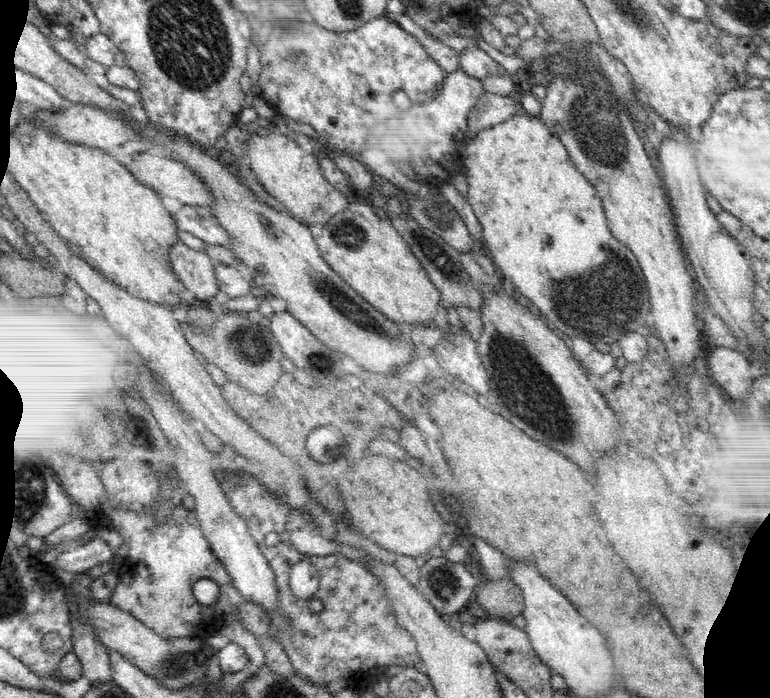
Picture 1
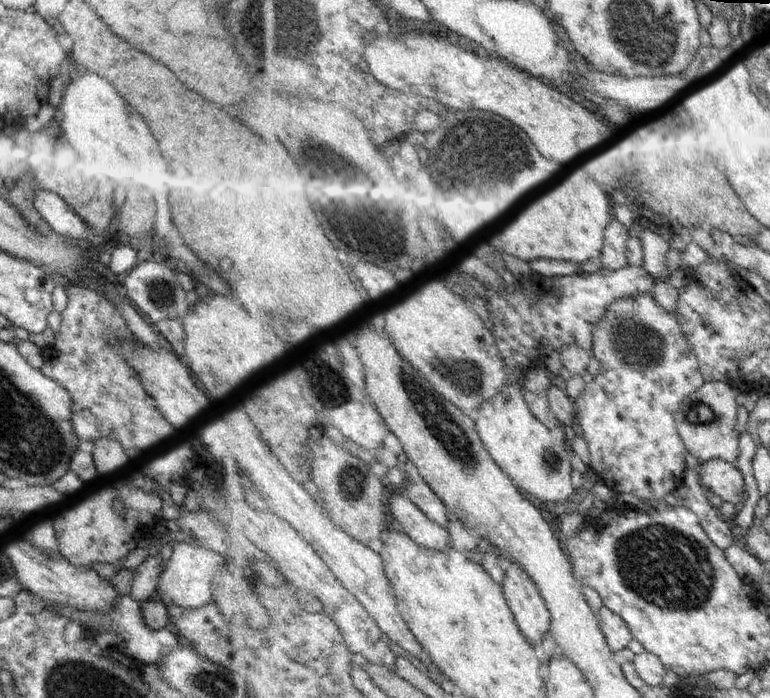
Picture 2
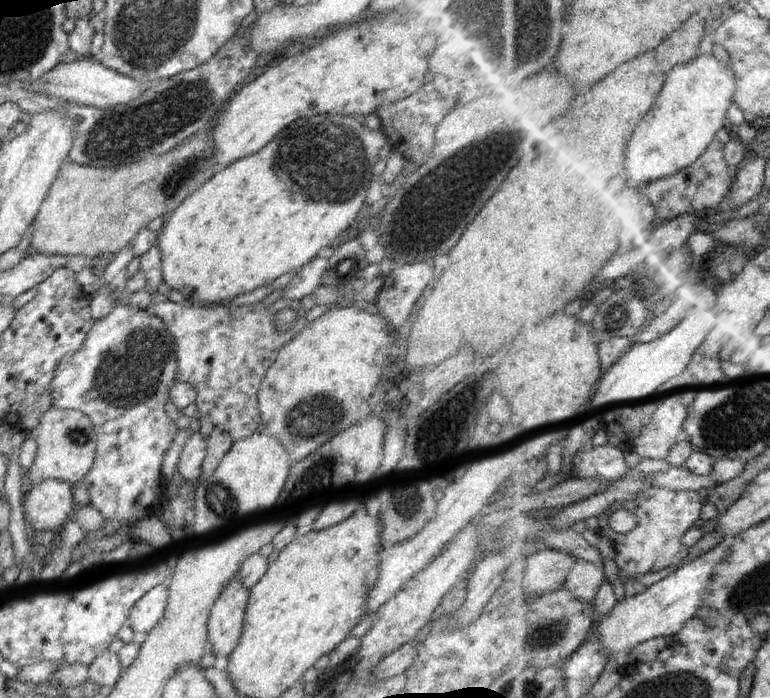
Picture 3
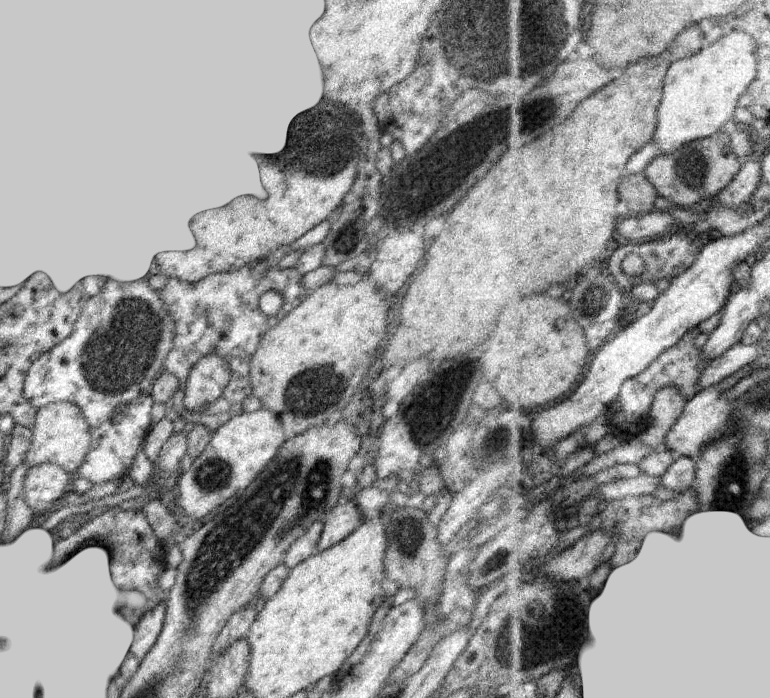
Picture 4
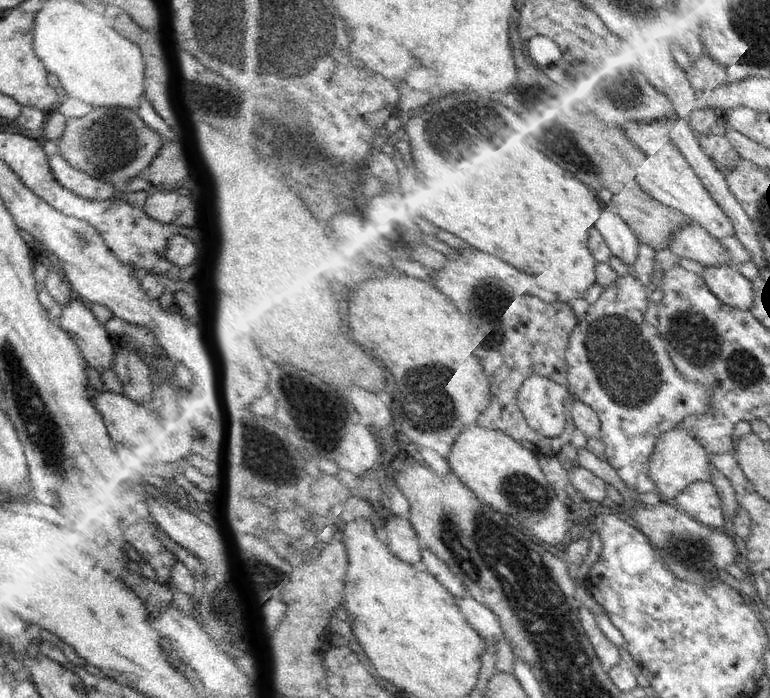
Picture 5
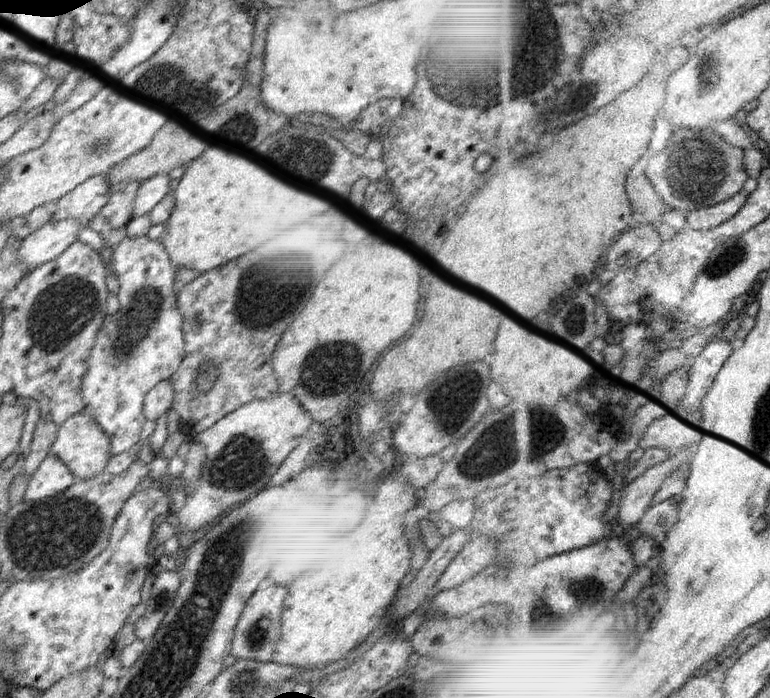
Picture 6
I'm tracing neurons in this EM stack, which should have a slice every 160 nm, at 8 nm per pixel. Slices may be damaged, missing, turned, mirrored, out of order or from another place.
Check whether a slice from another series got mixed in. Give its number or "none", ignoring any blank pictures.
none

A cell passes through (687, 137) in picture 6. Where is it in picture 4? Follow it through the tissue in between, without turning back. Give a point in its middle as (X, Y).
(703, 170)

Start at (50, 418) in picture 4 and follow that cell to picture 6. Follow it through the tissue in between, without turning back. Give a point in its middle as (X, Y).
(85, 448)

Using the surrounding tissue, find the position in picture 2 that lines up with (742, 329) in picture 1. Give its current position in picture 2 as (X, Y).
(456, 9)

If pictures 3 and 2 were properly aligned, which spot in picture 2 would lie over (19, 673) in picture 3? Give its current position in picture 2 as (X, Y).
(740, 688)

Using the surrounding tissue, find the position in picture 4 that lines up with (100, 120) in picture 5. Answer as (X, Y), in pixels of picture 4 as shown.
(707, 140)

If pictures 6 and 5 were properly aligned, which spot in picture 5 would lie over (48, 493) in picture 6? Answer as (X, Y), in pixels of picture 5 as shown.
(702, 514)

